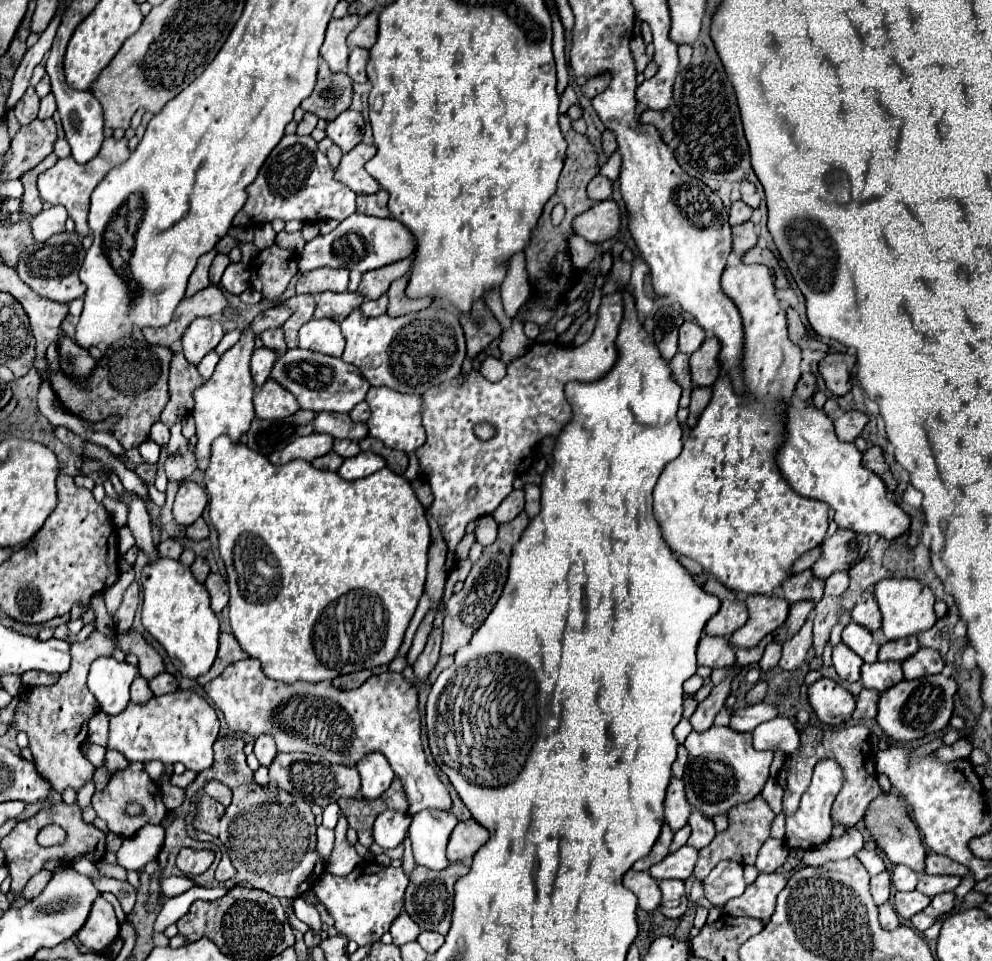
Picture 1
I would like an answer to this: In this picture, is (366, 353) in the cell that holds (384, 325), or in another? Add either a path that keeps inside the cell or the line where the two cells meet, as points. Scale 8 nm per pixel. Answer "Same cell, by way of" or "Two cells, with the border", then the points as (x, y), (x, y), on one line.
Same cell, by way of (383, 340)

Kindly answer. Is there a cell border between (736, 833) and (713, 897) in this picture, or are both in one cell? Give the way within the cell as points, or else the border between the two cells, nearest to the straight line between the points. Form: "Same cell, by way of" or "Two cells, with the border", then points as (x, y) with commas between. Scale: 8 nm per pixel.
Two cells, with the border (703, 881), (711, 873), (711, 870), (713, 870), (713, 868), (723, 860), (732, 860), (735, 862), (739, 862), (742, 863), (745, 867)

